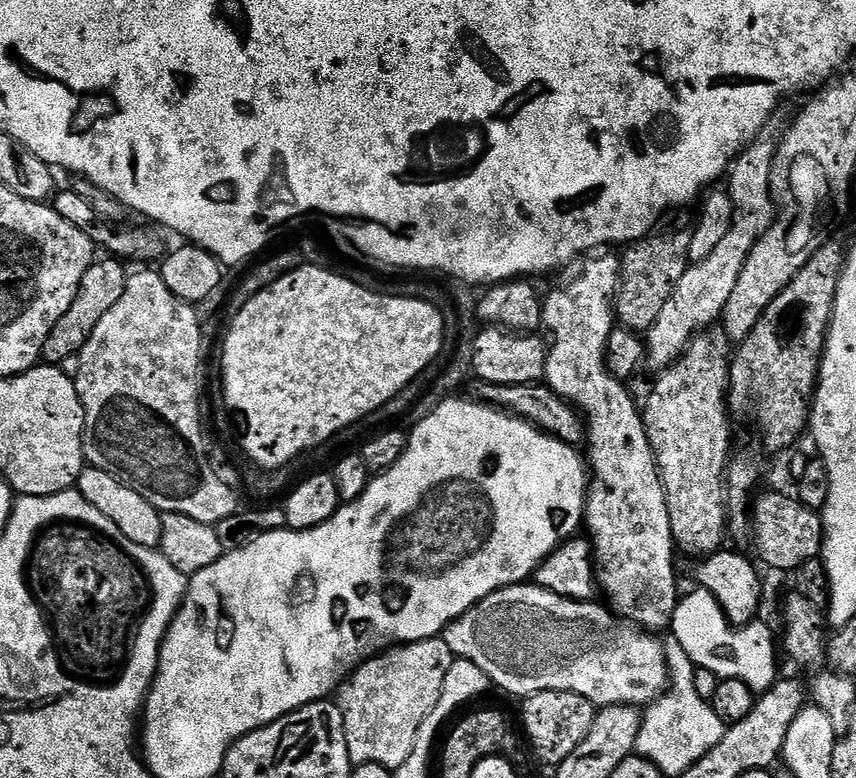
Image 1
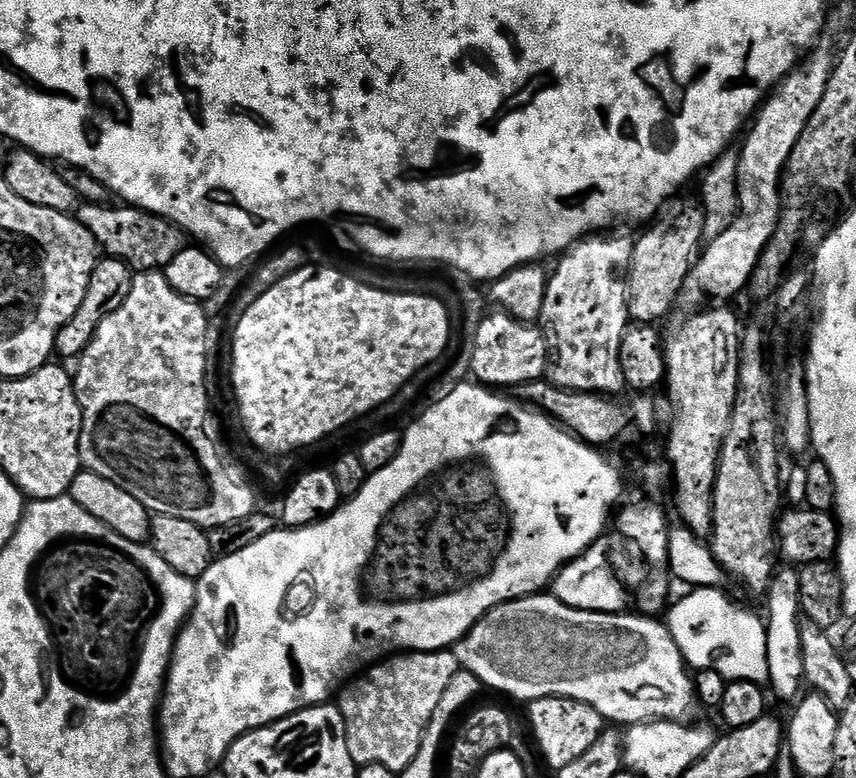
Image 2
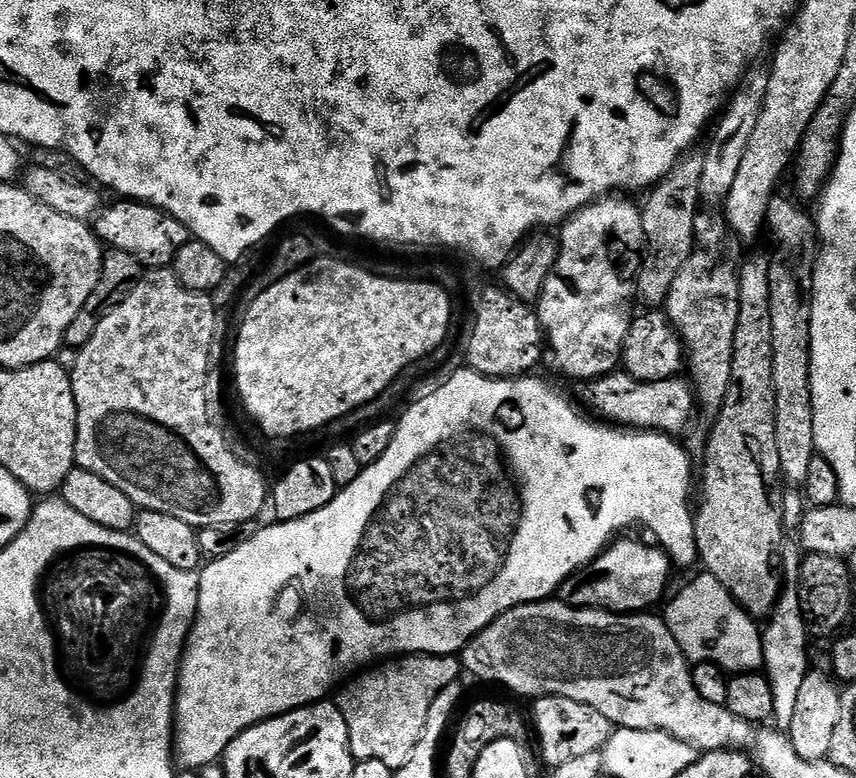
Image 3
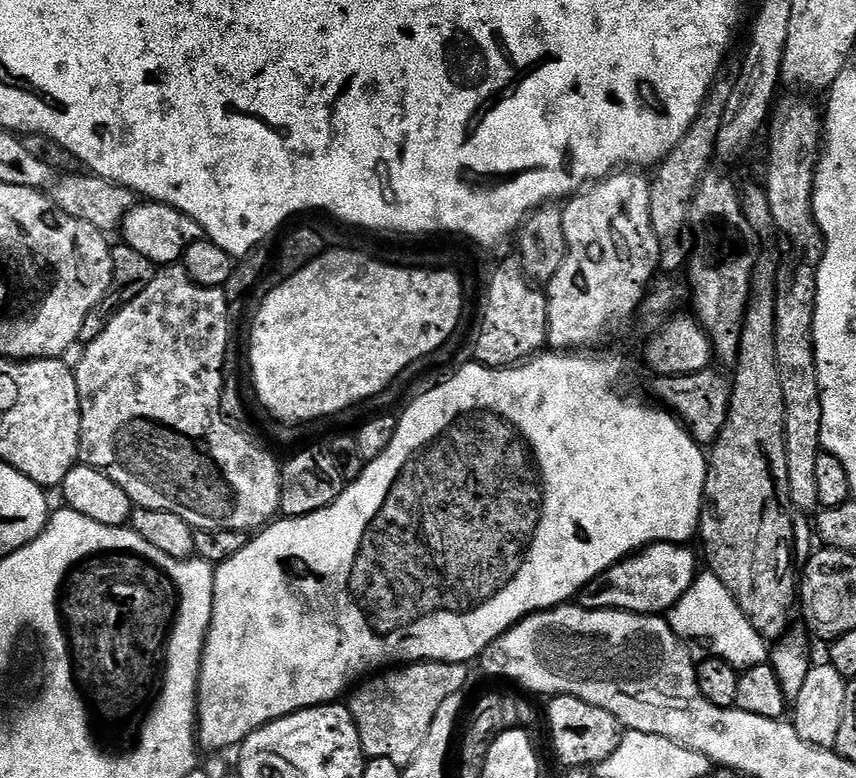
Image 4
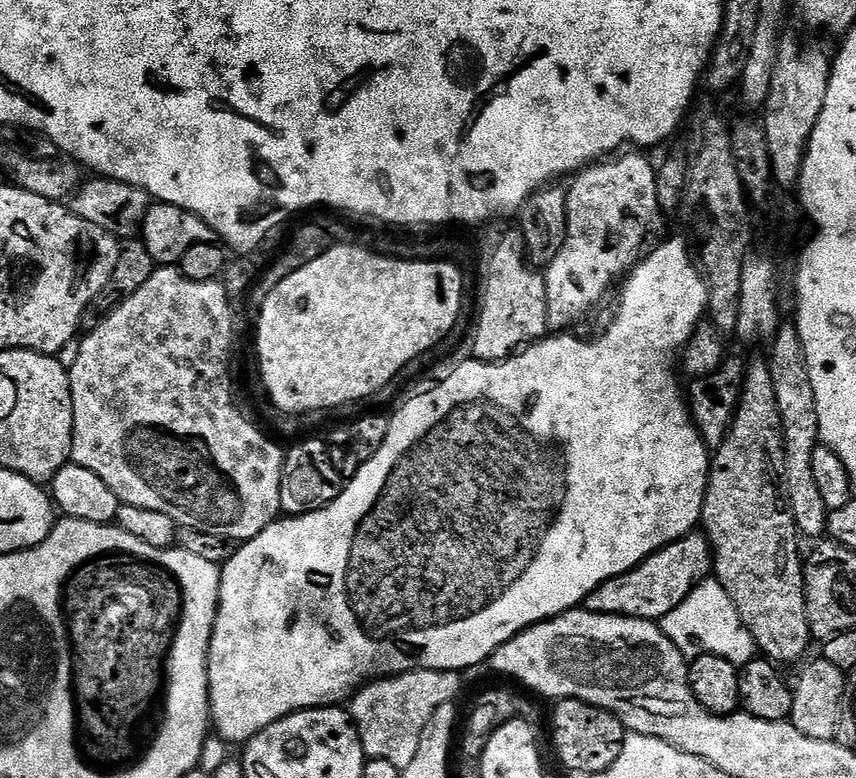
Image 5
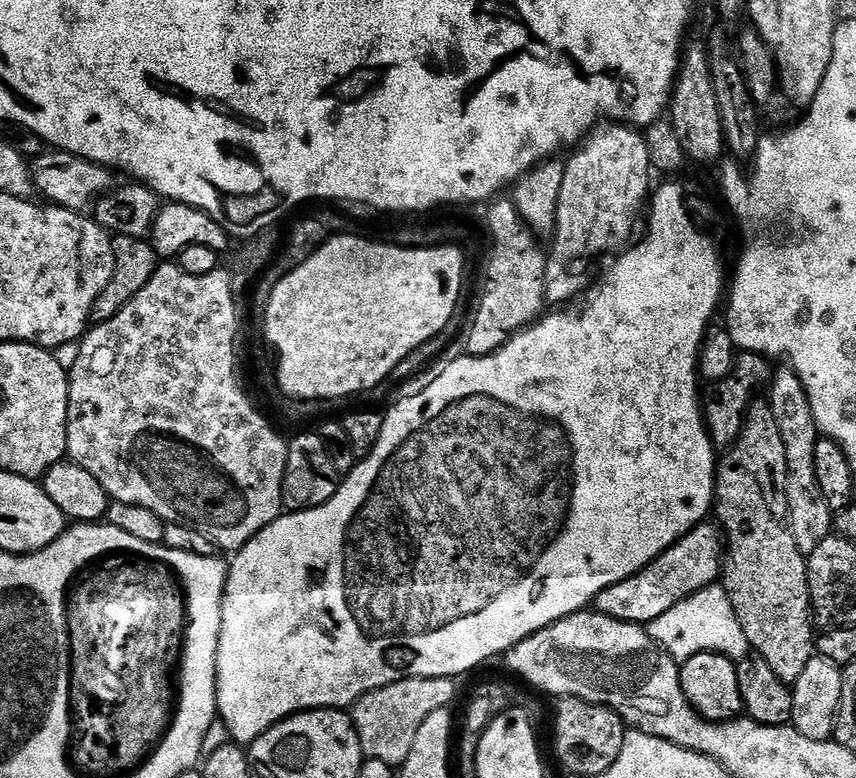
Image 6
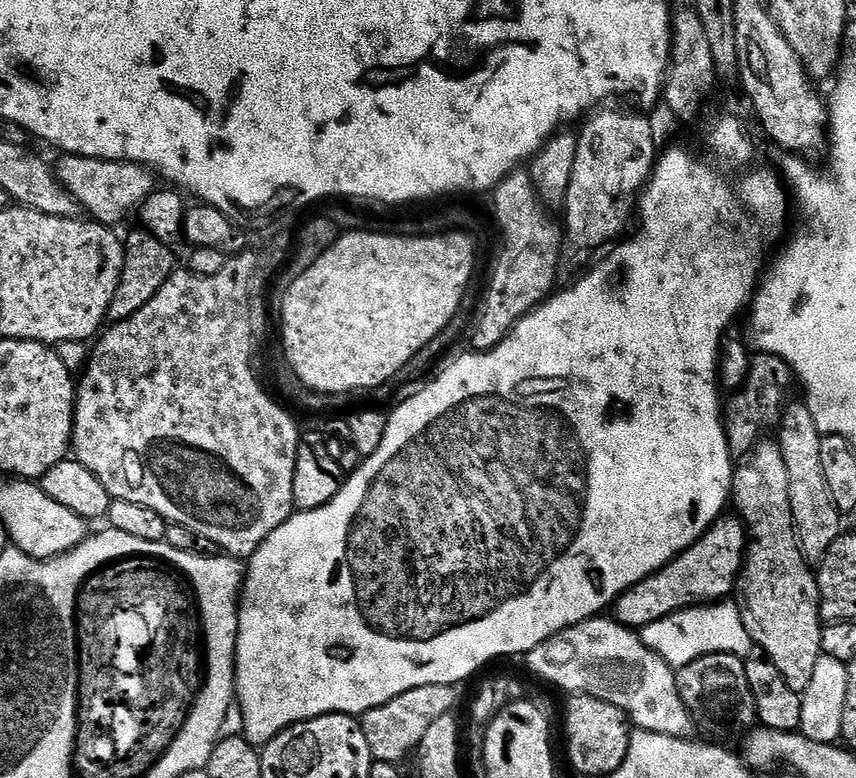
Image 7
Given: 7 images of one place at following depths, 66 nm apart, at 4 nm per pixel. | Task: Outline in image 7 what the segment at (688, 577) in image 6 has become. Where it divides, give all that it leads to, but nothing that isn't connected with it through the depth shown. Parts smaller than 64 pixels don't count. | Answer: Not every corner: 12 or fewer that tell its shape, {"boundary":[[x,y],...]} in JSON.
{"boundary":[[721,515],[686,551],[619,596],[639,630],[731,597],[743,522]]}

